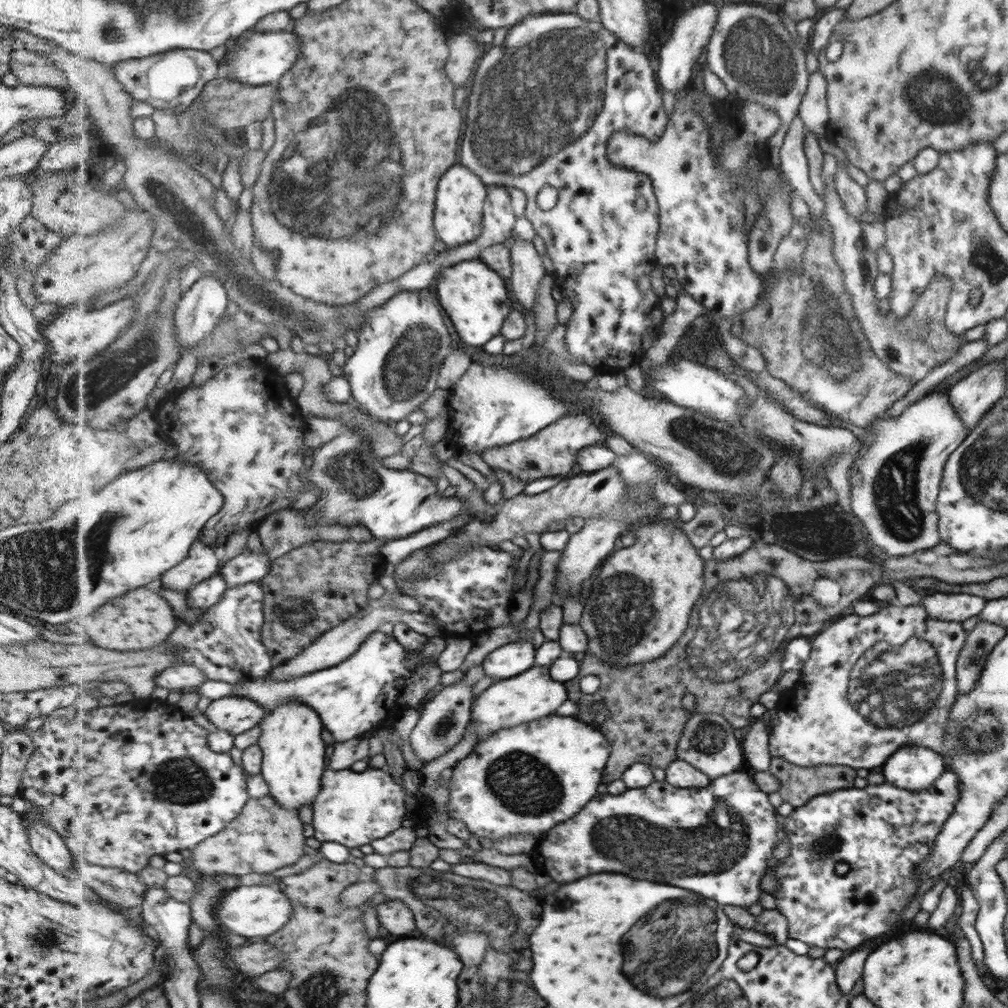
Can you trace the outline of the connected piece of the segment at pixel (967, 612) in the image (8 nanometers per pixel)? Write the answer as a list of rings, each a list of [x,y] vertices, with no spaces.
[[[933,594],[923,596],[921,606],[933,620],[962,622],[978,614],[986,600],[972,594]]]

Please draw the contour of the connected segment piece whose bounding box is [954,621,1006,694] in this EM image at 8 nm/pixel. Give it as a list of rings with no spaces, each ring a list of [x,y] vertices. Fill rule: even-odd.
[[[979,621],[966,637],[954,666],[958,694],[967,694],[979,678],[986,656],[1006,633],[1004,626]]]

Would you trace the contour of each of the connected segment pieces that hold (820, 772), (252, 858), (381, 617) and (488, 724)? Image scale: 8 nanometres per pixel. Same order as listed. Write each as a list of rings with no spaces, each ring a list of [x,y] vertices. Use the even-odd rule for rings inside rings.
[[[771,758],[767,771],[779,782],[776,790],[793,808],[807,805],[812,797],[853,786],[855,769],[838,765],[797,767],[784,759]]]
[[[271,796],[250,798],[244,813],[229,823],[219,834],[195,847],[193,866],[201,874],[217,877],[219,874],[245,876],[253,872],[275,872],[295,864],[305,854],[305,834],[299,812],[285,810]]]
[[[384,593],[378,599],[370,599],[369,606],[366,606],[355,617],[351,617],[349,620],[340,623],[335,628],[324,632],[309,648],[305,649],[303,653],[293,657],[292,660],[285,664],[275,664],[272,668],[271,673],[267,673],[262,680],[293,680],[300,676],[305,676],[311,672],[323,670],[344,660],[347,660],[354,652],[359,650],[363,641],[372,633],[379,630],[379,626],[383,622],[390,622],[393,625],[397,623],[405,623],[411,626],[415,632],[432,636],[445,636],[441,631],[440,626],[437,626],[432,622],[432,618],[423,614],[420,610],[416,612],[405,612],[395,607],[388,607],[389,604],[389,593]]]
[[[536,664],[521,676],[492,684],[474,700],[472,706],[471,721],[475,725],[477,734],[474,749],[477,750],[481,742],[487,742],[498,730],[555,714],[567,699],[569,699],[568,687],[564,682],[551,678],[549,666]]]

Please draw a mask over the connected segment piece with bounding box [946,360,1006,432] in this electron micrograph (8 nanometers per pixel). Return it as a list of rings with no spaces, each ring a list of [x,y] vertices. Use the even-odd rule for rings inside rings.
[[[1003,360],[988,362],[959,379],[947,392],[949,404],[968,432],[1006,392]]]

